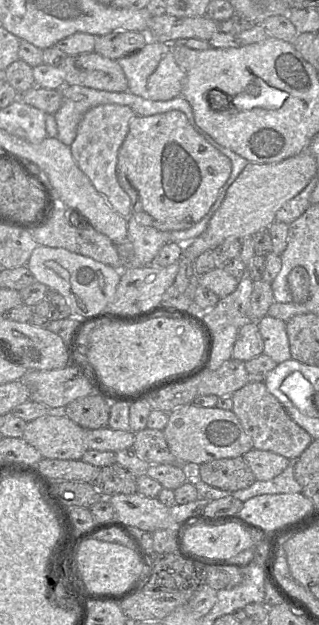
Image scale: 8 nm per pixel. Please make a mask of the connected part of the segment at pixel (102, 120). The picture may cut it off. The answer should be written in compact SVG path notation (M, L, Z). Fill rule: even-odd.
M101 104L89 109L82 117L76 138L70 146L72 156L89 178L95 189L120 215L128 218L133 214L130 196L120 186L117 178L117 158L127 136L134 111L124 105Z

